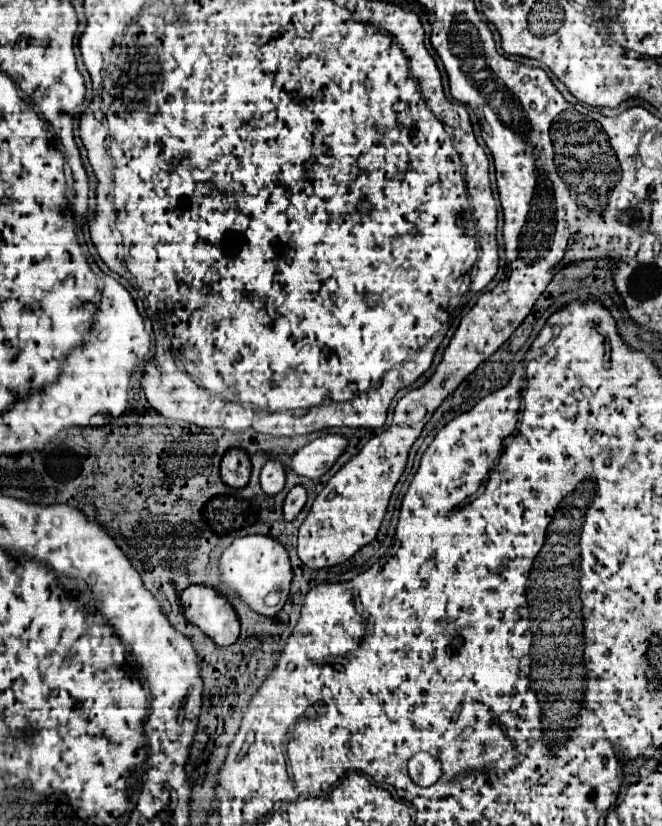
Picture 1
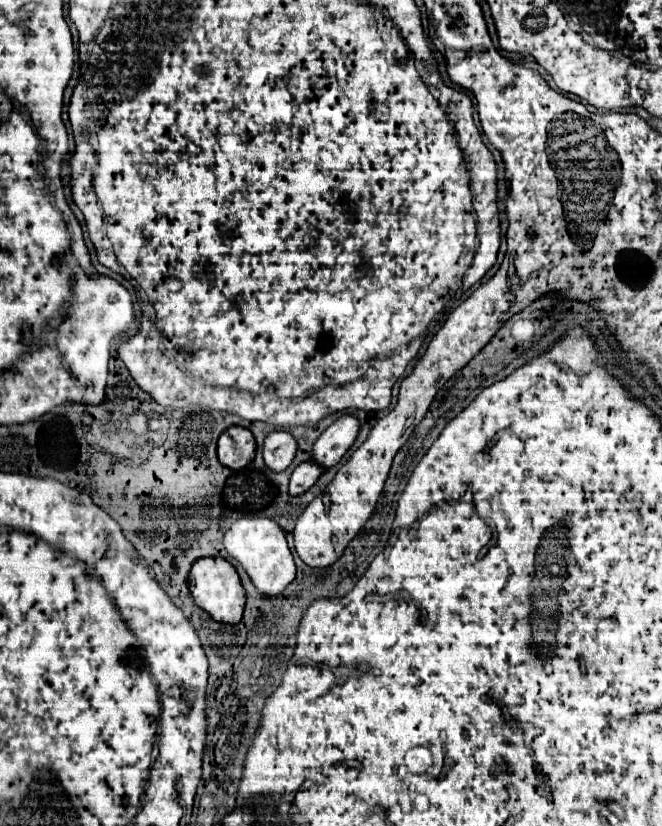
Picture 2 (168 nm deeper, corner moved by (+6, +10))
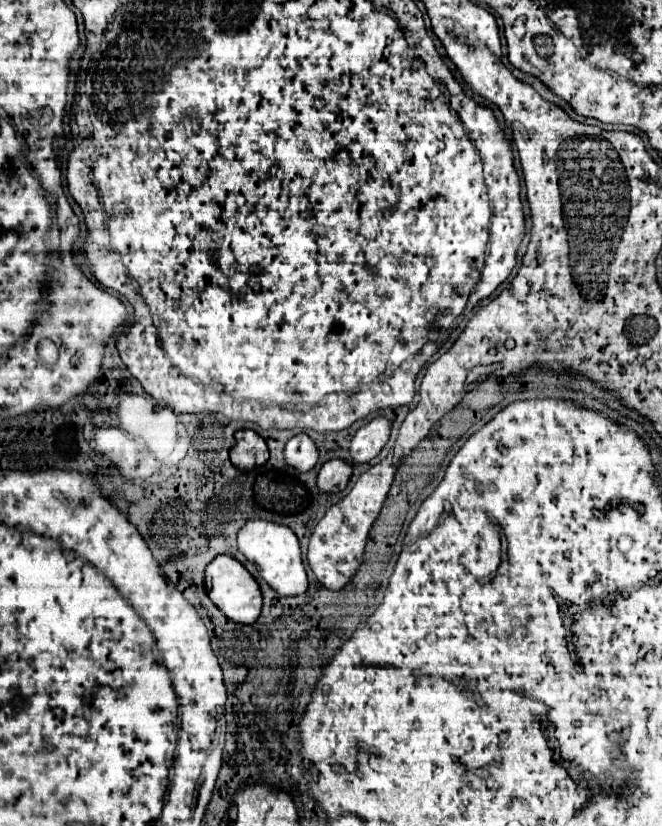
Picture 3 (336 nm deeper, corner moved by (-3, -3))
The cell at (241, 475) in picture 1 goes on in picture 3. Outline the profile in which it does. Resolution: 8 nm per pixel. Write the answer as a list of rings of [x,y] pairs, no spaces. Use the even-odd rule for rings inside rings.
[[[242,429],[236,431],[234,439],[236,443],[230,449],[230,461],[234,463],[234,467],[242,471],[252,471],[256,467],[262,467],[268,461],[266,441],[258,433],[250,429]]]

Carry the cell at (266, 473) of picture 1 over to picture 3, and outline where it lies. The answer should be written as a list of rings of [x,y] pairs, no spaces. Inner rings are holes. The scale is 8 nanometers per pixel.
[[[304,433],[292,437],[286,447],[284,447],[284,457],[286,457],[286,463],[290,467],[294,467],[296,471],[310,471],[314,469],[316,461],[318,461],[318,449],[316,445],[312,443],[312,439]]]

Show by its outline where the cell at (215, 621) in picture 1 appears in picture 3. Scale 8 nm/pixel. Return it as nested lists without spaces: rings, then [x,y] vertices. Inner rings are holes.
[[[218,555],[208,567],[206,567],[206,593],[210,597],[210,601],[234,623],[240,625],[252,625],[258,615],[260,615],[260,607],[262,607],[262,595],[260,595],[260,587],[256,583],[256,579],[246,571],[246,567],[242,563],[238,563],[236,559],[228,557],[228,555]]]

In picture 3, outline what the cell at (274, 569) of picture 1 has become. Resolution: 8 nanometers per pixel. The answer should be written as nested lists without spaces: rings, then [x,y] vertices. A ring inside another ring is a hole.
[[[248,521],[240,531],[238,531],[238,551],[244,553],[248,561],[252,561],[262,579],[280,595],[280,597],[294,597],[302,595],[308,589],[308,579],[306,571],[302,565],[302,553],[296,535],[284,527],[284,525],[274,525],[268,521]]]

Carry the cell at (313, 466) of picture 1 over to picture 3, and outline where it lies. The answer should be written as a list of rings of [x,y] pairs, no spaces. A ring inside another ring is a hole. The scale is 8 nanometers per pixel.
[[[384,417],[372,419],[356,431],[350,441],[350,463],[368,463],[374,459],[390,437],[390,421]]]

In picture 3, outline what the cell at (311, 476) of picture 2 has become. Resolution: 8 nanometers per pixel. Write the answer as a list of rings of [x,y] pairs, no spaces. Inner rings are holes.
[[[332,459],[320,467],[316,485],[324,493],[340,493],[348,485],[350,475],[352,475],[352,467],[346,461]]]

